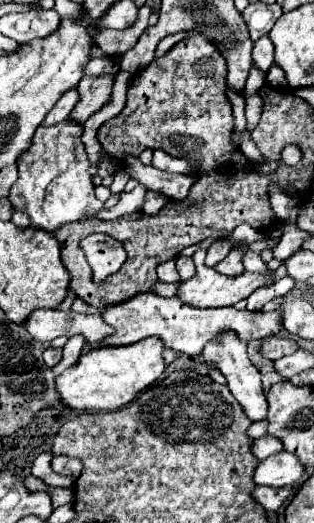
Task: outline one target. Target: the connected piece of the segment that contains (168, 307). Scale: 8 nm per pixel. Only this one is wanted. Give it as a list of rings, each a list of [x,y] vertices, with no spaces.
[[[151,291],[147,293],[139,293],[123,303],[115,303],[109,307],[101,309],[101,319],[107,321],[109,327],[113,327],[113,333],[107,335],[103,341],[89,345],[89,347],[105,347],[109,345],[131,345],[137,343],[145,337],[157,335],[165,341],[167,347],[171,347],[177,353],[185,353],[185,355],[199,355],[199,351],[203,351],[203,345],[207,343],[207,339],[213,339],[219,331],[235,331],[239,335],[239,339],[243,341],[251,341],[251,339],[261,339],[261,337],[269,337],[273,335],[279,327],[279,315],[277,313],[251,313],[251,311],[239,311],[235,307],[221,307],[221,309],[195,309],[195,307],[187,307],[183,301],[179,301],[177,297],[159,297]]]

